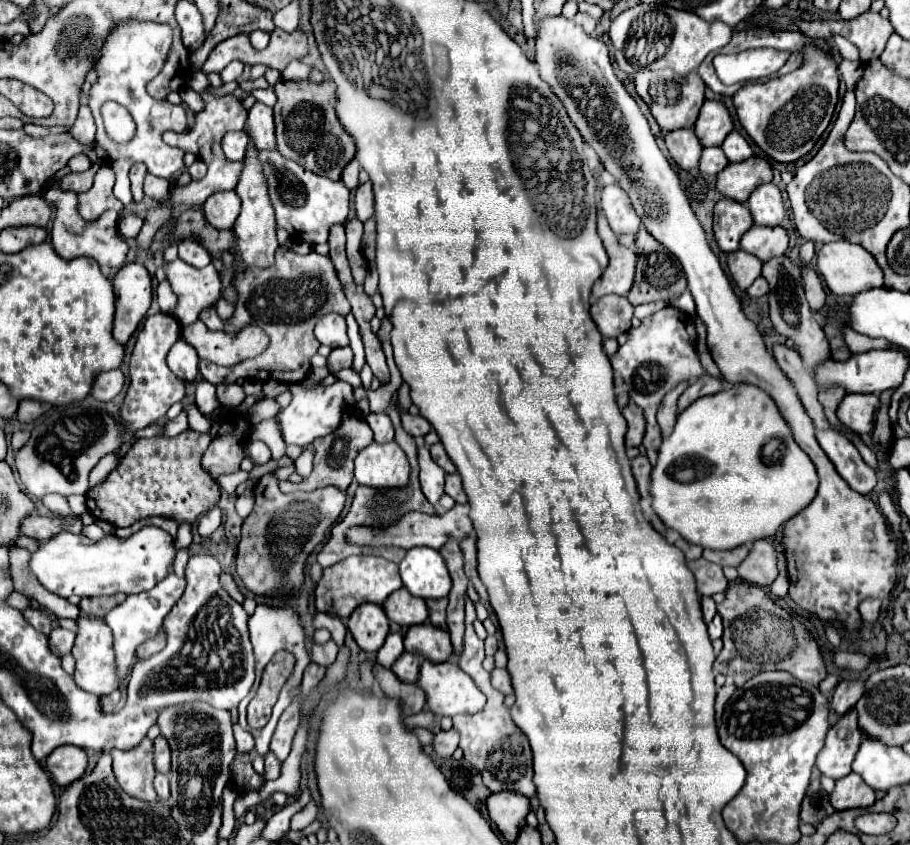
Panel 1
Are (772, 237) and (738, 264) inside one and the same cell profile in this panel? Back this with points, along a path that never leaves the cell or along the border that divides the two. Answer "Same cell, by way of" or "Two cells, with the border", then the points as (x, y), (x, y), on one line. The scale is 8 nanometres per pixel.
Two cells, with the border (740, 249), (745, 250), (745, 252), (748, 252), (749, 254), (753, 254), (753, 256), (759, 258), (759, 260), (761, 260), (761, 262), (763, 263)

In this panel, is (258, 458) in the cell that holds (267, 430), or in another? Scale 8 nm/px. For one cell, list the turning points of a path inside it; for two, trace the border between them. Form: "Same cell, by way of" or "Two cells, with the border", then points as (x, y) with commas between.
Two cells, with the border (252, 439), (262, 440), (263, 442), (265, 442), (265, 444), (267, 444), (267, 446), (269, 447), (269, 450), (272, 452), (272, 458)

